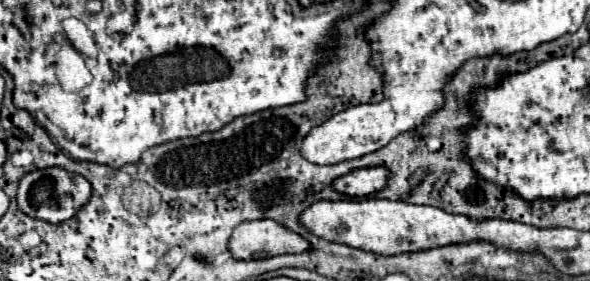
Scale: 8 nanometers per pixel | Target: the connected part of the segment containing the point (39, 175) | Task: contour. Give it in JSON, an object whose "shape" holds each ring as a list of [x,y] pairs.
{"shape":[[[45,168],[45,170],[29,172],[19,182],[17,204],[27,216],[57,224],[57,222],[69,220],[89,200],[89,196],[91,196],[91,184],[83,176],[71,174],[63,168]]]}

